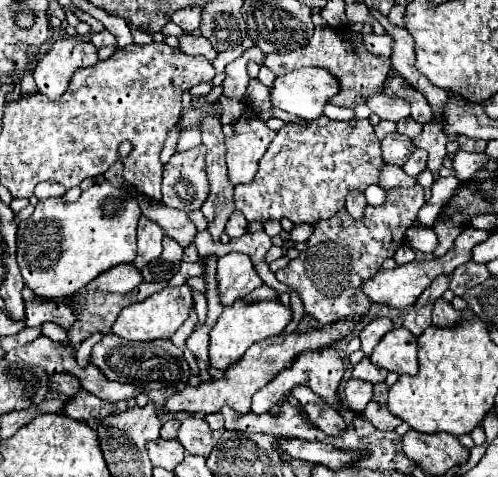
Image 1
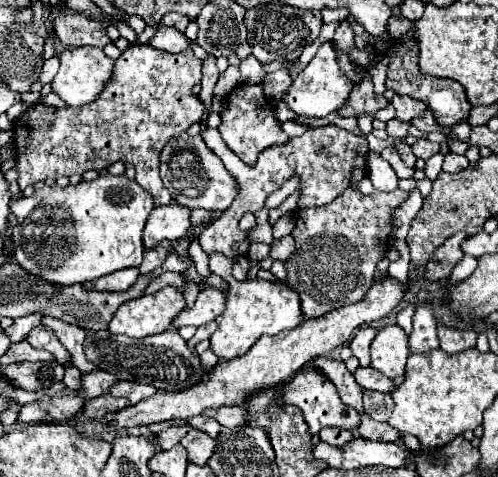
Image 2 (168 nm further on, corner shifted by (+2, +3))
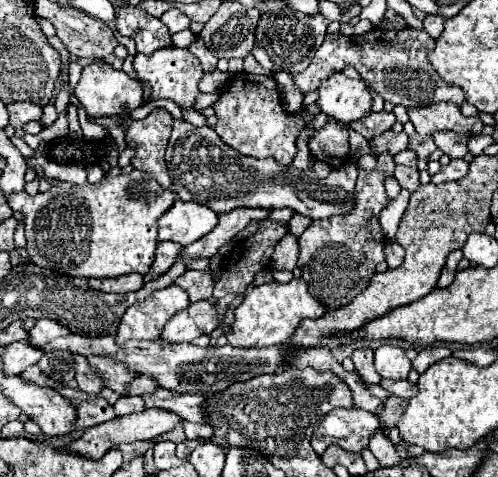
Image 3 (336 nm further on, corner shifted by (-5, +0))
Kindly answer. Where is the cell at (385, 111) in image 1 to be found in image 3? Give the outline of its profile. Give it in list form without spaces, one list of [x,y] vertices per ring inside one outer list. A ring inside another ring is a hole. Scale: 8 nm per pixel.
[[[440,103],[432,107],[410,107],[408,115],[422,137],[432,135],[434,131],[442,131],[442,129],[478,135],[482,127],[480,117],[464,117],[460,113],[460,107],[456,107],[454,103]]]

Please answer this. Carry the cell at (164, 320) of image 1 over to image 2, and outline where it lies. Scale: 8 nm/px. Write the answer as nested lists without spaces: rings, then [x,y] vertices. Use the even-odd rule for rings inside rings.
[[[169,286],[155,294],[145,294],[121,304],[109,324],[109,332],[125,334],[131,338],[145,338],[157,332],[165,332],[173,316],[183,308],[183,294]]]

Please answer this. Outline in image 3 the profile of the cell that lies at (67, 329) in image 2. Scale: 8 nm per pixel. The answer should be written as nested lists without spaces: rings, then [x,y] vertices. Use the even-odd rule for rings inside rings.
[[[88,357],[88,365],[100,375],[104,387],[116,391],[116,393],[124,393],[126,385],[130,383],[132,377],[136,377],[134,373],[130,373],[124,365],[112,361],[112,359],[96,359],[96,357]]]

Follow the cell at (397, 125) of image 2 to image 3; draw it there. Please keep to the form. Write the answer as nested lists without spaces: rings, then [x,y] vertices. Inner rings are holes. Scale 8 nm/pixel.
[[[392,129],[376,139],[372,139],[372,143],[376,145],[376,153],[382,153],[382,151],[392,151],[392,155],[396,155],[398,151],[406,149],[408,147],[408,135],[404,131],[400,133],[394,133]]]

